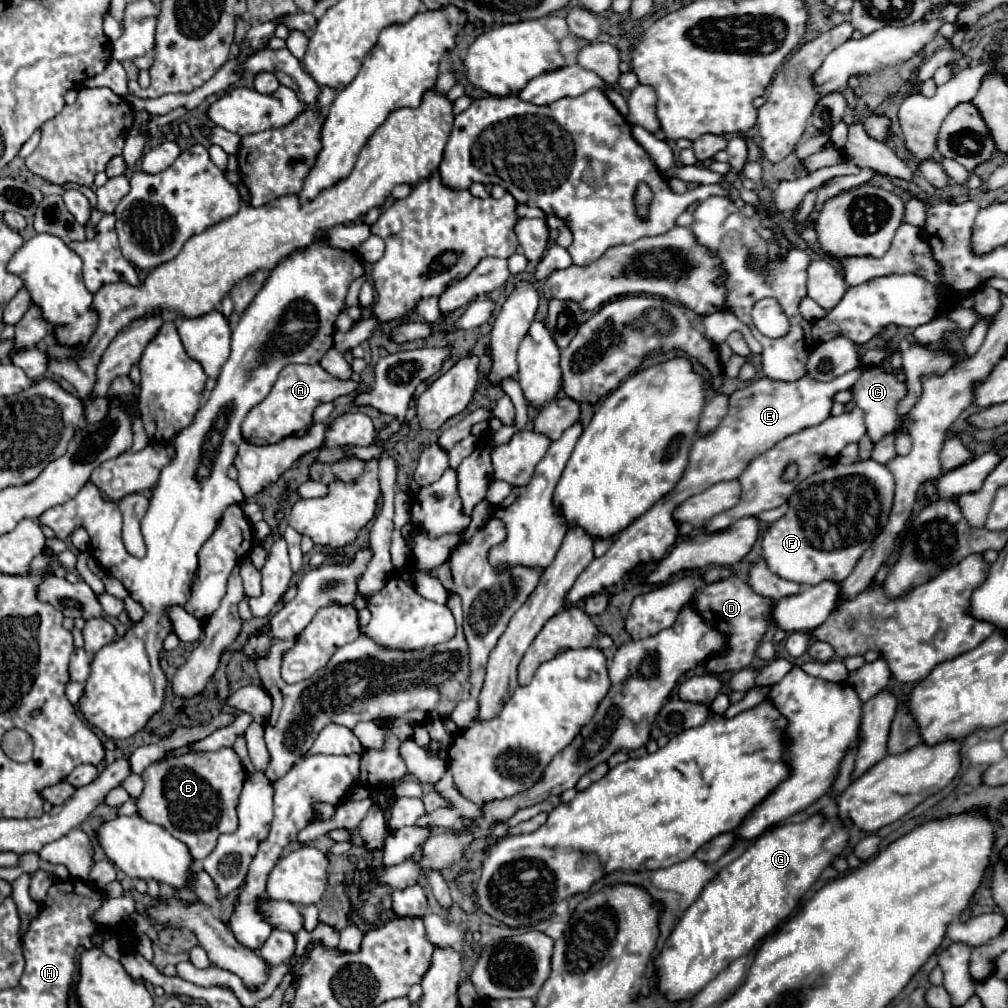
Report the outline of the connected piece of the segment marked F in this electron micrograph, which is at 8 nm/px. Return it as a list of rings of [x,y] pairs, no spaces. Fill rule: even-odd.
[[[875,459],[849,465],[835,463],[803,479],[789,497],[789,511],[769,525],[761,539],[767,567],[781,579],[817,585],[825,579],[847,579],[863,551],[887,525],[895,493],[895,479]]]

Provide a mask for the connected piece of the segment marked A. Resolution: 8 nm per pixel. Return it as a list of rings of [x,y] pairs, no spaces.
[[[287,365],[281,371],[281,375],[279,375],[277,383],[273,385],[271,393],[267,395],[267,399],[263,399],[263,403],[253,407],[251,413],[247,415],[247,419],[243,421],[243,427],[241,427],[243,437],[251,445],[279,443],[281,439],[307,427],[311,423],[313,409],[319,403],[329,403],[341,395],[357,393],[357,389],[359,389],[357,381],[335,379],[321,365]]]

